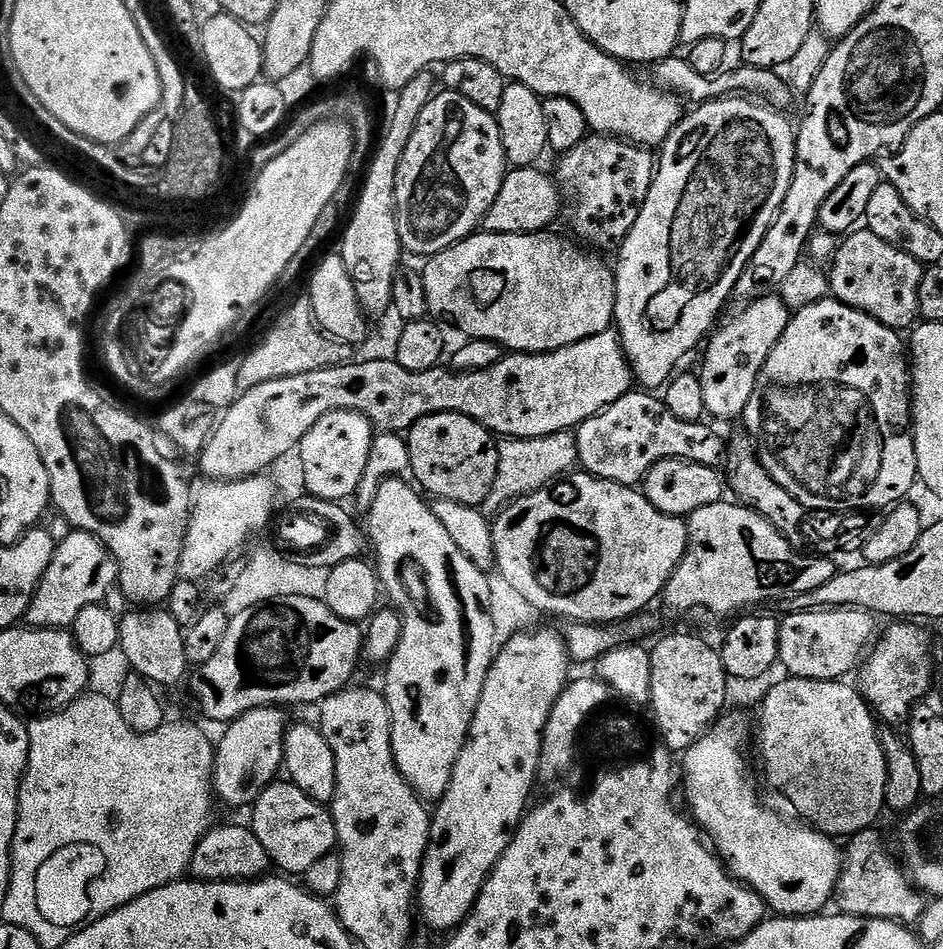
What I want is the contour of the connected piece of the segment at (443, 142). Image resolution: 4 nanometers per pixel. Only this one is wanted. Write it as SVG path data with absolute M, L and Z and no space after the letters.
M437 91L426 110L422 110L398 166L396 221L401 249L407 255L409 252L412 256L431 258L473 235L483 225L490 206L494 206L494 198L498 198L498 190L502 190L509 168L495 115L474 106L474 102L470 102L470 98L462 98L462 94Z

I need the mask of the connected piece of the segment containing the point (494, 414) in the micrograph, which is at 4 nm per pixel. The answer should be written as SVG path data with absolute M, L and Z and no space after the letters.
M612 330L594 334L582 342L574 342L553 352L508 354L494 366L473 372L458 372L448 366L411 372L392 358L364 360L361 364L359 362L339 364L337 368L323 368L306 374L294 374L290 378L262 382L262 386L254 386L254 390L239 393L235 402L216 421L212 435L208 437L203 450L200 451L198 463L201 470L208 475L207 479L212 482L247 480L249 476L267 473L269 471L267 468L275 460L280 460L287 454L288 448L284 444L299 445L302 437L310 430L310 426L314 426L318 418L334 410L354 410L365 416L373 429L381 432L404 434L422 418L453 412L478 422L500 438L514 440L542 438L579 428L582 422L598 415L603 408L609 408L614 402L618 402L618 398L633 391L633 388L632 368L624 357L624 347L620 345L620 337Z

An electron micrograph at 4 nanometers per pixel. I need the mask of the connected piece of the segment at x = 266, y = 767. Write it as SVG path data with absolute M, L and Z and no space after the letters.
M279 707L255 708L246 714L239 716L237 720L231 721L221 738L220 744L215 745L216 762L212 765L212 786L217 801L229 804L232 808L244 808L255 804L262 794L262 790L277 779L276 771L281 771L284 763L283 742L284 733L287 732L289 721L284 721L284 716Z

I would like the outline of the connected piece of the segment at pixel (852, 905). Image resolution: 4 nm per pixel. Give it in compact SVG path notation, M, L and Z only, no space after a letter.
M870 827L847 837L834 904L840 907L837 909L843 915L871 920L896 921L899 916L920 916L926 903L925 897L913 888L897 857L890 851L889 845L888 848L884 845L883 838L876 831L875 827Z

